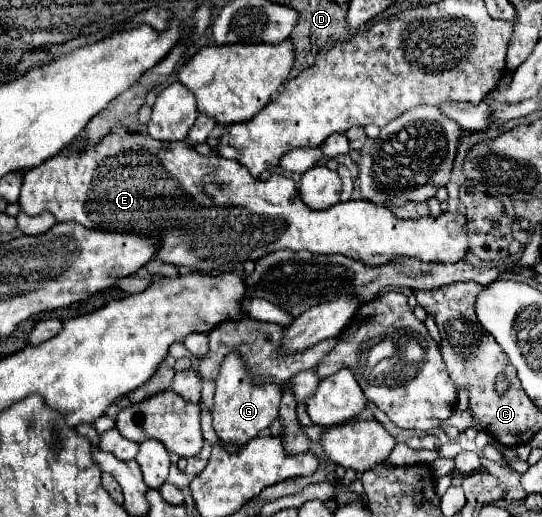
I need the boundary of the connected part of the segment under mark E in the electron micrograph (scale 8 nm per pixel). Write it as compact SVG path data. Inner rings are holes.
M142 126L132 132L128 132L128 128L110 132L86 152L66 148L42 166L28 170L18 204L28 216L48 210L58 222L74 220L92 230L130 232L152 238L158 242L154 254L156 260L178 268L188 266L194 272L214 272L216 266L228 268L232 262L242 264L248 258L258 260L268 252L284 248L296 252L306 250L312 254L342 254L368 266L382 266L398 256L418 258L420 262L458 262L468 252L466 218L462 214L444 212L438 218L424 216L416 220L400 220L388 208L374 206L366 200L348 200L326 210L310 210L300 200L296 184L290 178L280 174L272 174L266 180L252 178L252 174L236 160L216 154L202 156L186 142L158 142L150 138Z

